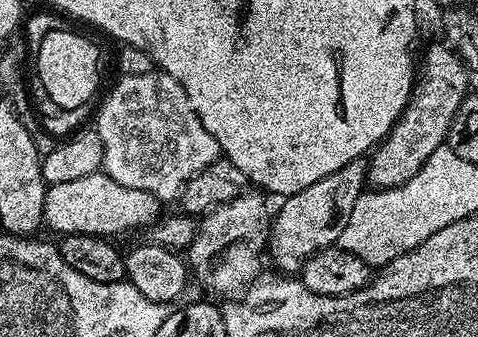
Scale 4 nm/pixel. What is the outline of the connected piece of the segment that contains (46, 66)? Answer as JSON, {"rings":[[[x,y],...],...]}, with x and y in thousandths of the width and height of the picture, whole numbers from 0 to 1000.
{"rings":[[[123,86],[100,95],[71,148],[75,208],[71,226],[88,240],[107,297],[126,326],[157,323],[201,294],[209,258],[209,151],[176,104],[159,92]]]}

